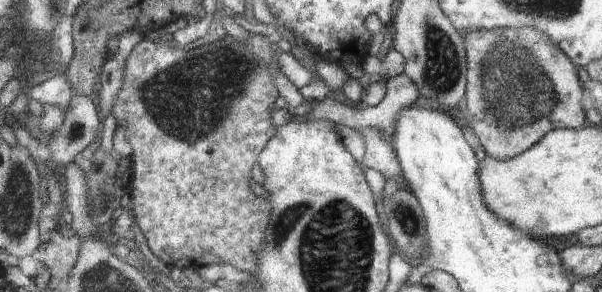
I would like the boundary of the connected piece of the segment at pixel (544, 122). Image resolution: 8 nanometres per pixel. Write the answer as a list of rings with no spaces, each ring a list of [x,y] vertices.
[[[520,27],[520,29],[492,29],[492,31],[468,31],[468,33],[461,33],[464,39],[464,49],[466,49],[467,57],[467,75],[466,75],[466,89],[463,100],[462,114],[466,117],[467,125],[476,133],[480,139],[485,153],[494,159],[510,159],[516,157],[520,153],[525,153],[530,148],[534,148],[546,136],[546,133],[553,131],[556,127],[564,127],[564,123],[578,123],[578,129],[584,127],[586,123],[586,113],[582,109],[582,85],[578,79],[578,71],[574,67],[574,62],[570,61],[569,57],[561,49],[558,49],[550,37],[544,31],[532,29],[532,27]]]

